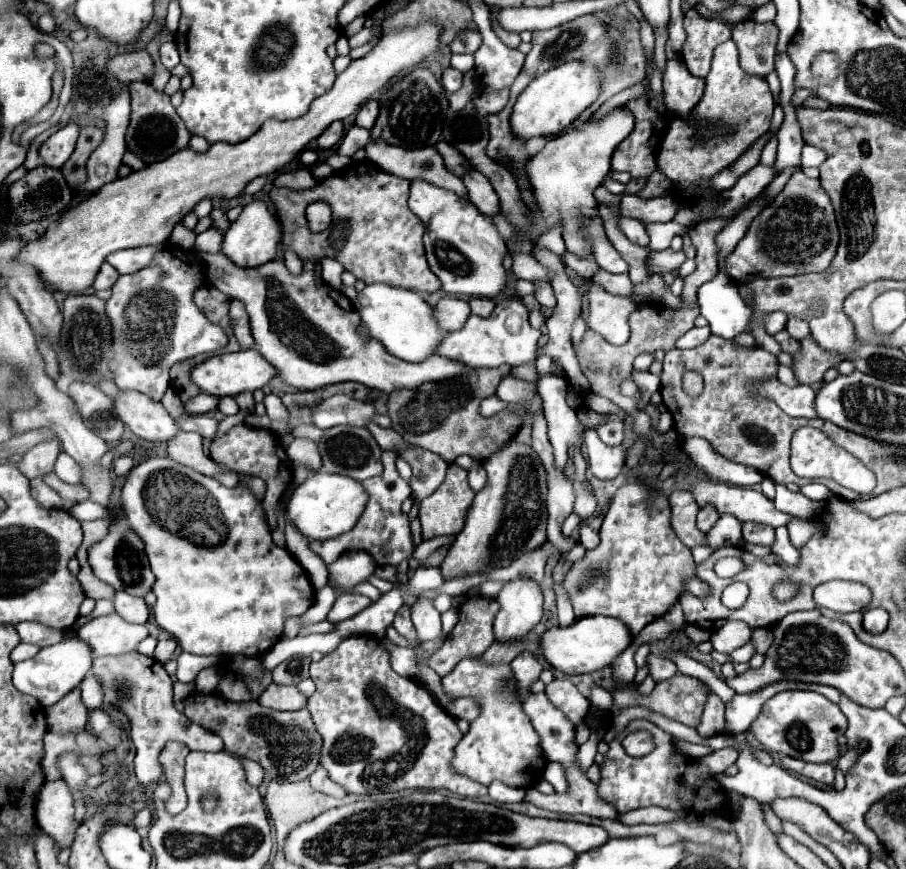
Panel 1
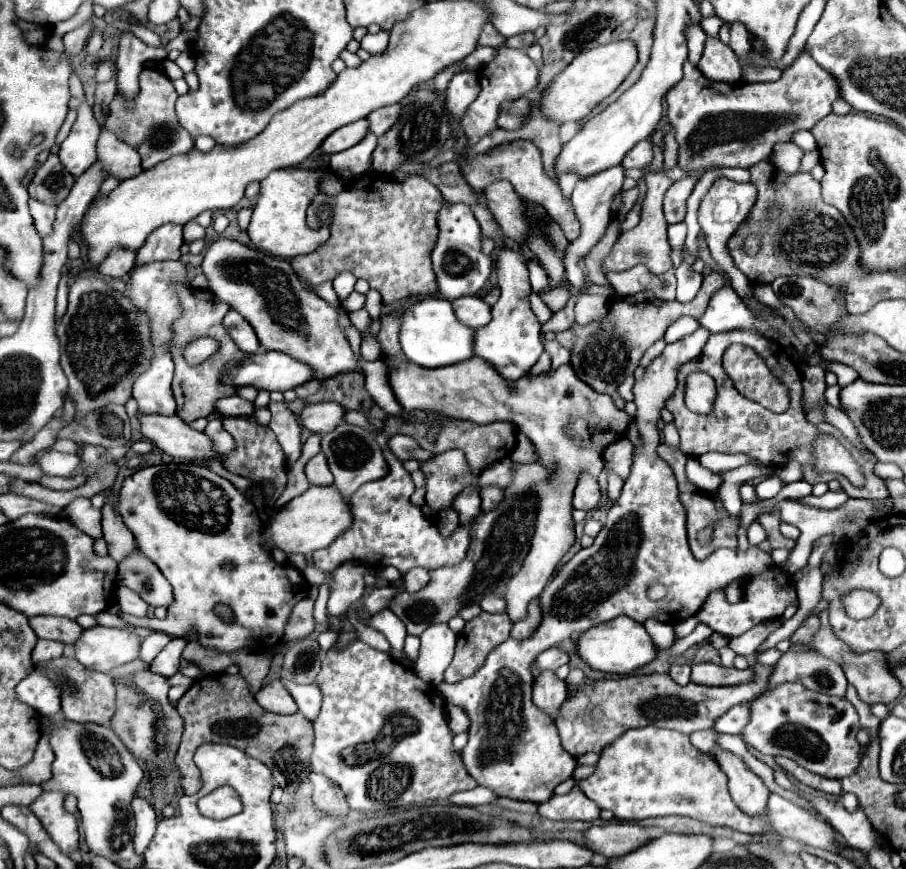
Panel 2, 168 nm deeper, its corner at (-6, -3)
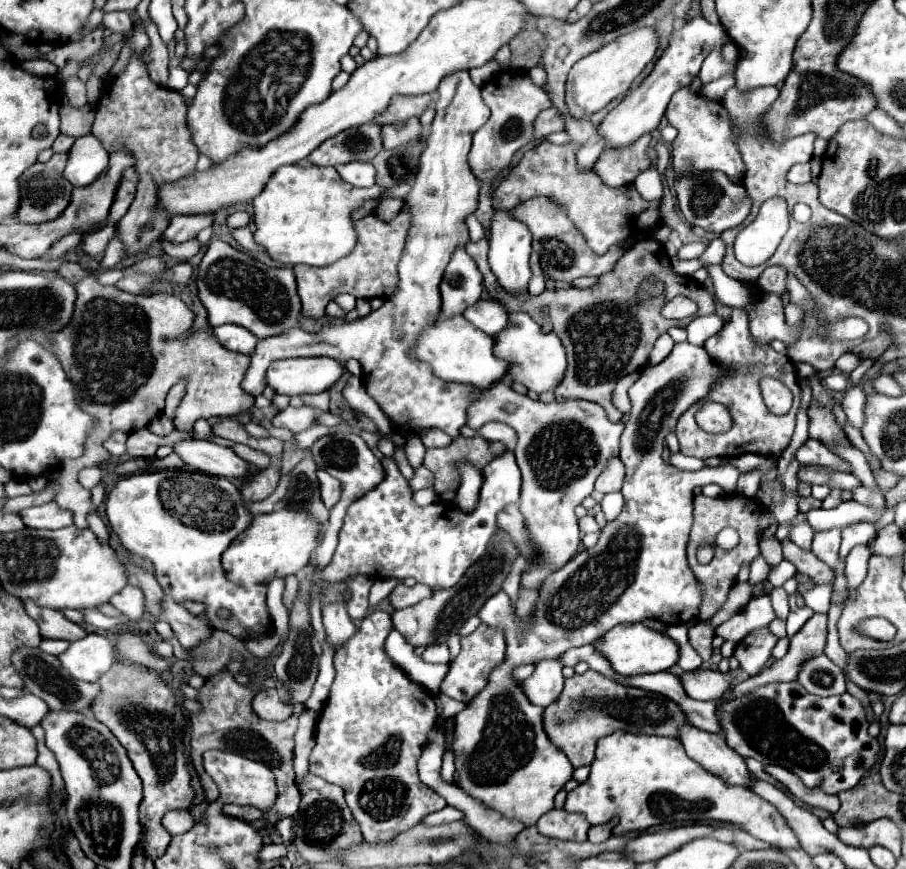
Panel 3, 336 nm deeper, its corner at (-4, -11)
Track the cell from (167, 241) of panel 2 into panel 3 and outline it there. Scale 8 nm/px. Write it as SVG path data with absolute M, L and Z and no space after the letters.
M214 213L176 215L176 217L172 217L168 229L164 231L164 237L174 243L184 243L188 239L194 239L204 227L212 227L214 219L216 219Z

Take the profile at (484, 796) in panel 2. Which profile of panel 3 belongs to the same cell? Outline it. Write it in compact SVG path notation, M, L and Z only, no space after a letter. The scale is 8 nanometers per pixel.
M444 807L442 811L436 811L436 813L426 815L426 817L422 819L422 823L424 823L424 825L442 825L442 823L458 821L458 819L462 819L462 817L464 817L464 815L462 815L458 809L454 809L454 807Z

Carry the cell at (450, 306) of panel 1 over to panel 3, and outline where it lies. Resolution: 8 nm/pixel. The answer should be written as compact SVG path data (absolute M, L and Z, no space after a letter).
M496 299L478 301L464 311L464 317L488 335L498 335L498 331L502 331L508 323L508 311Z

